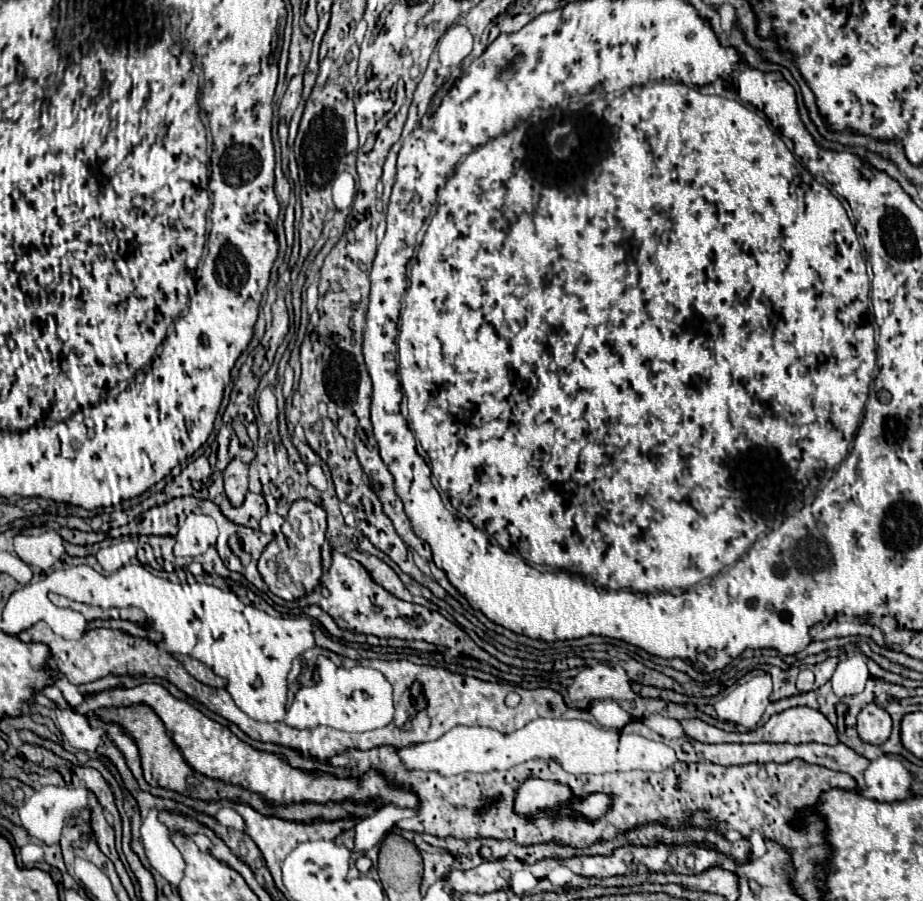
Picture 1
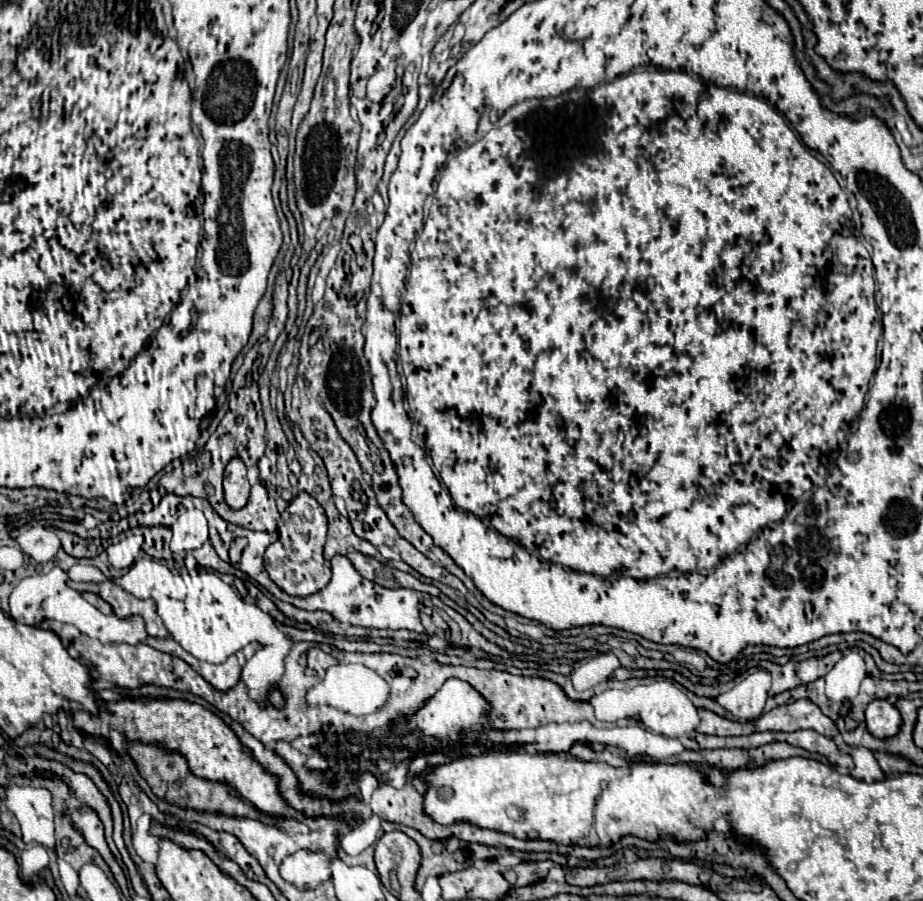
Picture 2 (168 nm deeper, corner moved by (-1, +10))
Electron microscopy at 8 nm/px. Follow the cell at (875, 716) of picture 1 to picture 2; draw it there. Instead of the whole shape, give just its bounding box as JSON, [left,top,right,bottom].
[865,700,901,738]

